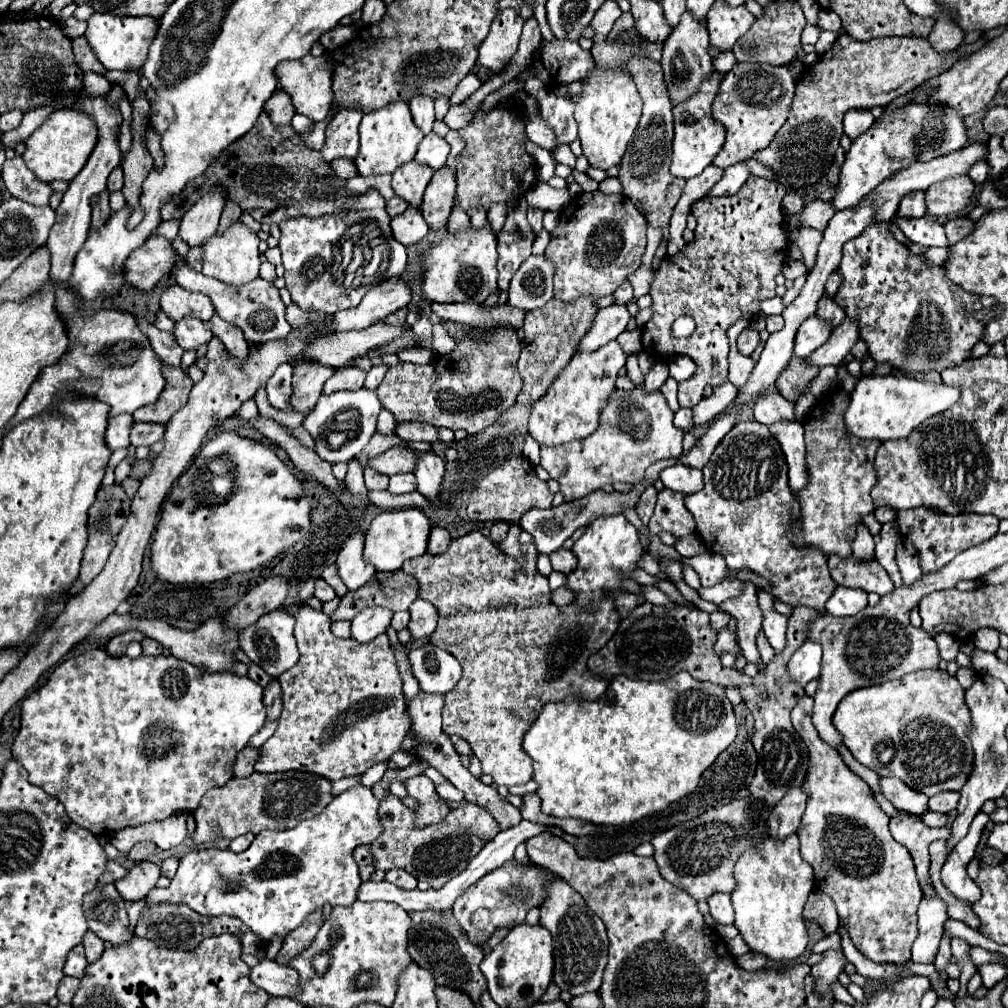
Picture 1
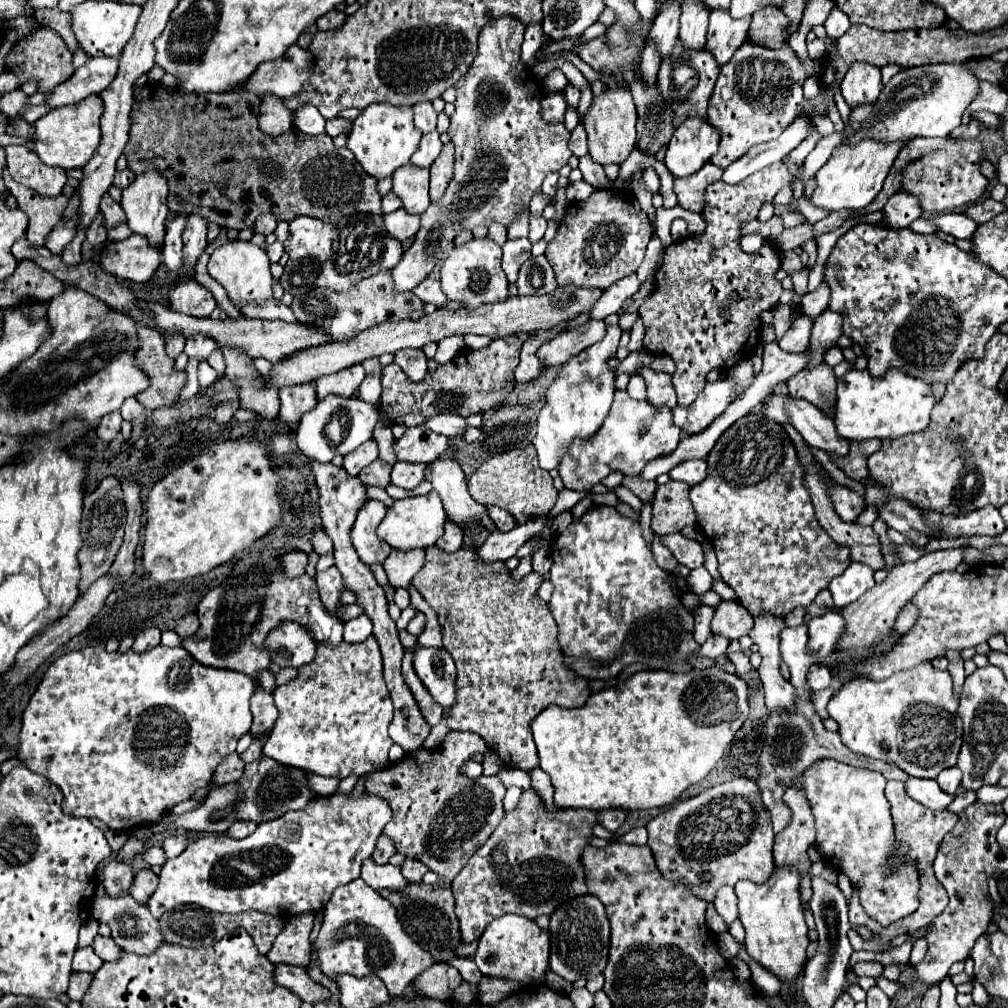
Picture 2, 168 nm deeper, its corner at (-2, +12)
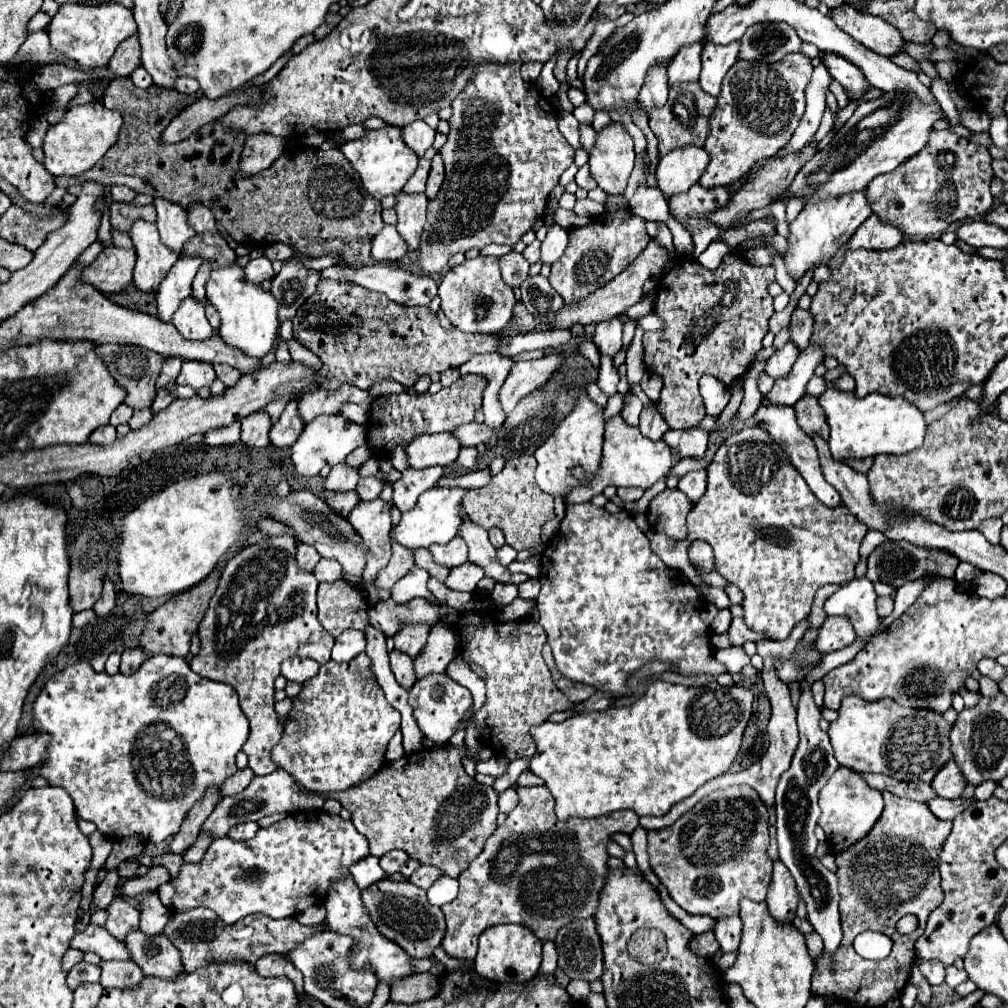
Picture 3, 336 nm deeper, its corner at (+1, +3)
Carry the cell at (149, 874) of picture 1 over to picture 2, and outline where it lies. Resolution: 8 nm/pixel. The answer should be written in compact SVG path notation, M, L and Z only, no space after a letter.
M141 870L141 872L133 878L131 896L133 896L139 904L147 904L149 896L155 892L157 884L159 884L159 876L155 876L151 870Z

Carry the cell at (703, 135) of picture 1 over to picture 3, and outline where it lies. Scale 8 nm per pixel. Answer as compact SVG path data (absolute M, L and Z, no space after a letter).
M686 145L660 157L656 169L656 183L666 197L690 189L708 167L708 153L702 147Z

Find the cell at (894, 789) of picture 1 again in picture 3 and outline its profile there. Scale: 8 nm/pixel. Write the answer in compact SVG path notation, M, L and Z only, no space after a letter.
M934 797L934 799L930 799L926 805L928 805L928 809L930 809L938 819L952 819L952 817L956 817L962 809L970 807L972 803L974 803L974 799L964 799L964 797L952 799L952 801Z

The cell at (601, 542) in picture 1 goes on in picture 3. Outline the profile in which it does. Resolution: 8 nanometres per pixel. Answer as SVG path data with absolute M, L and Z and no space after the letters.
M582 503L582 505L570 505L566 509L566 517L562 519L560 531L554 535L554 539L548 543L544 555L542 555L542 573L544 577L540 577L542 583L542 591L538 595L538 613L540 613L540 625L544 627L546 635L548 635L548 643L552 647L554 653L554 661L556 667L560 669L560 673L572 681L580 681L580 683L588 683L592 687L596 687L598 691L604 693L614 693L614 697L618 695L626 695L628 687L626 687L626 679L630 673L634 673L638 667L642 667L648 661L660 659L660 661L670 661L678 667L678 673L682 675L700 675L700 673L710 673L710 675L720 675L726 673L726 667L722 663L716 661L716 657L710 651L710 627L702 623L700 619L700 597L694 591L694 585L686 579L684 573L680 571L672 571L668 569L658 555L654 555L654 551L650 549L650 541L648 537L636 527L636 523L630 519L630 515L626 511L618 511L618 513L608 513L602 507L596 507L592 503Z

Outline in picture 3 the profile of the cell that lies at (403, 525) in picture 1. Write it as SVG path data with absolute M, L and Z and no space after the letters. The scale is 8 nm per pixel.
M456 487L456 489L428 489L426 493L422 493L422 497L418 499L414 509L402 513L402 519L398 525L392 527L390 537L410 551L428 549L434 543L446 545L456 535L456 529L464 515L462 513L462 497L464 495L466 495L466 489L460 489L460 487Z

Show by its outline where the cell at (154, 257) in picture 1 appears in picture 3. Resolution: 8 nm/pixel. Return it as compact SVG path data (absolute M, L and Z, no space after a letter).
M104 247L102 253L82 271L82 281L90 283L102 293L118 293L132 283L132 271L136 265L134 249Z

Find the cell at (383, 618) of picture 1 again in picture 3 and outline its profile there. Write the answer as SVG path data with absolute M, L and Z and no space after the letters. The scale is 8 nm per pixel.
M348 629L346 633L336 637L334 649L332 649L332 659L338 663L350 661L354 659L358 653L362 653L366 647L366 637L364 631L356 631L356 629Z

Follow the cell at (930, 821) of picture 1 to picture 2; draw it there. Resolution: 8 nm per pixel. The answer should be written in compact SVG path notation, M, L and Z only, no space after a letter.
M963 792L963 794L959 794L951 804L949 804L949 810L951 812L955 812L955 814L959 814L965 806L969 806L969 804L973 804L977 798L977 792Z

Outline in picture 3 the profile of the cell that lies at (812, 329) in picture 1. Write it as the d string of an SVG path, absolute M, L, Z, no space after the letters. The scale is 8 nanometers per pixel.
M788 341L782 349L774 351L774 355L768 359L768 363L766 363L766 373L772 375L774 379L784 377L786 373L790 373L794 361L798 359L798 353L800 353L800 349Z

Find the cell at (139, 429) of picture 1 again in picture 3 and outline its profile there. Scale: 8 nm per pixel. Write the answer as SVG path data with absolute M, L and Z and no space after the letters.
M122 403L114 413L112 413L112 417L110 417L110 425L120 425L120 423L128 423L130 421L130 417L132 417L132 413L134 413L134 409L130 409L126 403Z

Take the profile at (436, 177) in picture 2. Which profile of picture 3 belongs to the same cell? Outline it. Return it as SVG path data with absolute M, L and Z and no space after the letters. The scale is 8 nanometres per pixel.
M436 153L434 159L432 159L432 169L430 169L428 183L426 183L426 197L428 199L436 197L436 193L442 187L442 181L444 181L444 163L442 163L442 157Z

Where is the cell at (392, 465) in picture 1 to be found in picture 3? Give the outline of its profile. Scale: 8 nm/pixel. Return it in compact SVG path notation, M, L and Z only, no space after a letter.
M434 433L434 435L422 435L414 437L406 445L408 465L412 469L426 469L432 465L452 465L458 457L460 445L450 433Z

